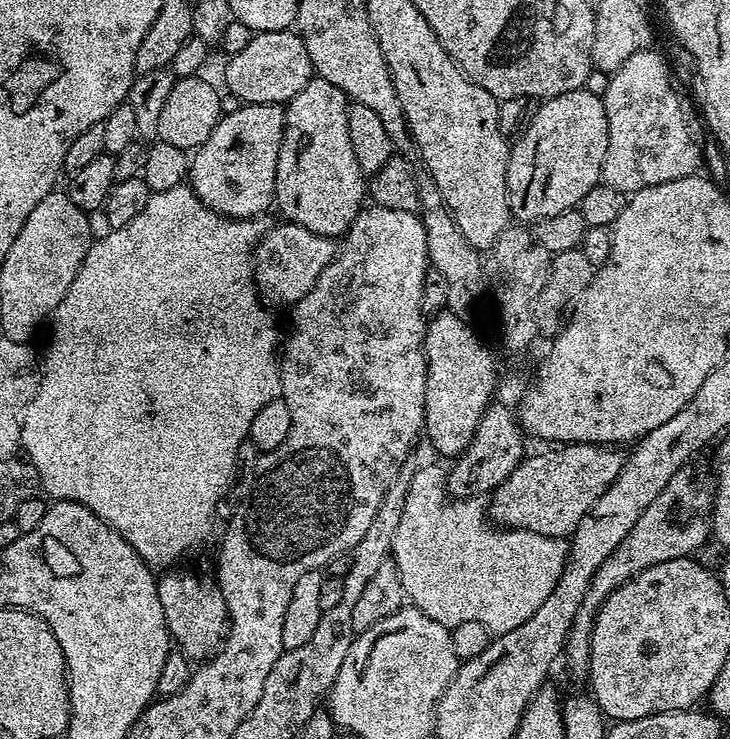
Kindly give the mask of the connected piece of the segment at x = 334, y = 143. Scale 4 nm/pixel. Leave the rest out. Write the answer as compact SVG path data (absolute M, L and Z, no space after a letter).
M313 75L310 82L306 82L306 86L302 86L302 90L298 90L298 94L294 94L294 98L289 100L284 109L284 133L282 134L282 142L278 150L278 162L276 163L276 199L275 207L280 207L280 212L285 221L298 226L306 226L306 230L310 230L319 236L327 236L329 238L343 237L348 231L350 225L354 222L354 218L360 213L360 209L366 204L366 177L364 172L358 166L358 158L354 158L354 146L350 146L350 126L347 125L348 105L350 101L346 93L338 90L338 86L333 86L331 82L326 82L326 78Z

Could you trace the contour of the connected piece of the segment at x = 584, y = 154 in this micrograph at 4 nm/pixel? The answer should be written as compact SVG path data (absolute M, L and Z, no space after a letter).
M583 87L578 90L570 90L566 94L558 94L550 97L549 100L543 101L538 110L538 114L534 114L534 122L530 122L530 130L526 130L526 134L522 134L522 138L515 141L511 145L508 153L508 210L513 217L516 216L521 225L532 226L537 220L549 220L563 212L570 212L579 209L582 198L586 198L586 194L590 194L590 190L594 190L594 186L601 183L602 166L606 162L606 146L608 145L608 123L606 122L606 110L604 109L604 101L599 96L590 94L588 89Z

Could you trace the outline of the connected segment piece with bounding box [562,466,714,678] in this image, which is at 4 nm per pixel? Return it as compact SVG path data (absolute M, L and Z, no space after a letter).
M688 466L680 468L678 474L674 474L674 478L666 482L666 487L659 492L658 498L654 498L654 502L650 502L650 506L642 510L642 518L638 518L638 522L630 526L630 534L626 534L622 542L618 542L618 550L614 550L614 554L610 554L610 558L606 558L602 566L598 566L594 578L590 578L590 586L564 638L562 660L563 663L568 663L568 668L574 675L580 678L588 675L592 627L602 602L606 602L606 598L613 590L634 578L642 570L658 566L658 562L670 562L683 556L691 557L707 540L710 540L714 492L690 469Z

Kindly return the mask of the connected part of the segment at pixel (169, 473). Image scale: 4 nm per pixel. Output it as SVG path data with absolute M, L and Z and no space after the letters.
M187 183L174 186L174 190L153 192L150 202L146 202L134 222L105 231L101 240L100 237L93 239L74 282L70 282L70 290L66 290L66 298L58 302L50 317L52 333L48 336L48 353L45 356L43 353L36 393L26 406L20 448L28 463L34 466L39 487L43 491L45 488L53 501L73 500L86 506L102 518L102 522L122 534L153 570L175 565L172 564L175 560L202 547L211 538L212 516L214 520L225 492L233 487L232 475L238 472L238 450L248 440L250 422L254 422L254 414L258 414L266 402L280 396L276 320L263 308L265 305L254 279L254 249L262 235L260 223L256 218L231 220L210 210Z

